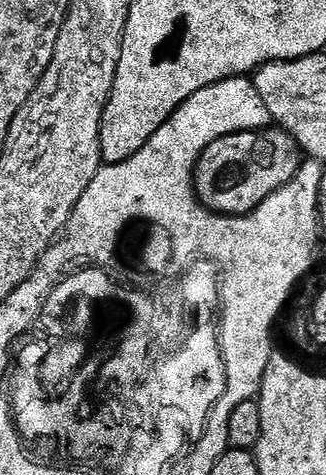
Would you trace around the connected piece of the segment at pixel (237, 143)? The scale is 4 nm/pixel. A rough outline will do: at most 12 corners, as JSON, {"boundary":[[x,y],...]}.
{"boundary":[[258,131],[207,142],[194,197],[212,215],[251,213],[297,176]]}

